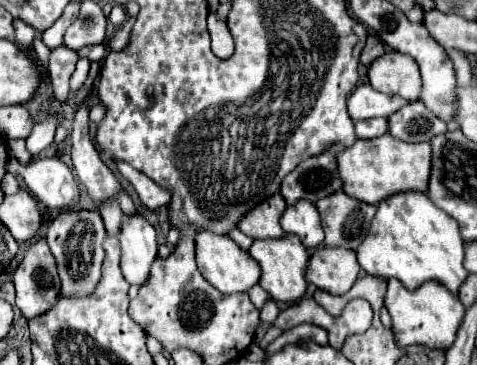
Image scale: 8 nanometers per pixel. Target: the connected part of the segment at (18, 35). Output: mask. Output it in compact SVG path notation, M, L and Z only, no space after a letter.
M14 18L14 40L22 50L32 50L36 36L38 36L36 28L32 28L30 24L26 24L20 18Z

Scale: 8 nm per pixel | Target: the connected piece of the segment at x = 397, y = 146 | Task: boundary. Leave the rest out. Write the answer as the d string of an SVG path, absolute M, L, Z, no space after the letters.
M392 134L372 140L356 140L350 148L336 154L342 190L360 202L376 204L390 194L402 190L426 190L430 178L430 144L428 142L400 142Z

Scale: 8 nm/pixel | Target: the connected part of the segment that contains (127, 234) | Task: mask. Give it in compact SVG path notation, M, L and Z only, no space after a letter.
M132 216L124 222L120 232L120 246L122 246L122 274L128 284L144 286L150 278L152 262L158 256L156 232L154 228L140 216Z

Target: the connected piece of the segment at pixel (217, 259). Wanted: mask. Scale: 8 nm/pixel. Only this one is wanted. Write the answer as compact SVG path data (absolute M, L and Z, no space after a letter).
M198 232L196 234L196 264L200 274L220 292L234 294L234 292L246 292L258 282L258 264L254 258L250 258L248 252L244 252L234 240L228 236L212 234L212 232Z

